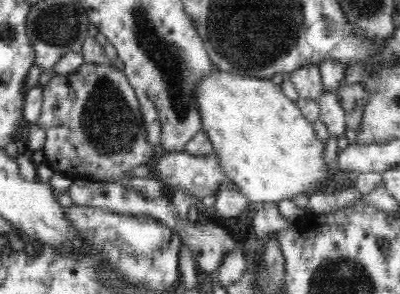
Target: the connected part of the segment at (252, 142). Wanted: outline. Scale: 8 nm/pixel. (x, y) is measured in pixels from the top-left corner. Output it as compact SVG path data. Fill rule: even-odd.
M215 67L215 72L211 76L205 76L201 80L201 84L197 86L195 97L197 97L197 105L201 111L201 119L203 119L203 130L207 133L209 140L213 143L214 152L217 153L217 158L221 161L221 165L227 174L228 179L234 183L238 189L250 200L258 204L274 204L283 200L292 200L299 194L311 195L311 192L322 189L322 185L329 179L329 168L325 162L325 143L317 137L317 133L313 129L313 123L309 122L301 112L301 109L296 105L295 101L287 98L279 85L275 85L271 78L261 79L255 76L235 76L228 72L223 72Z

